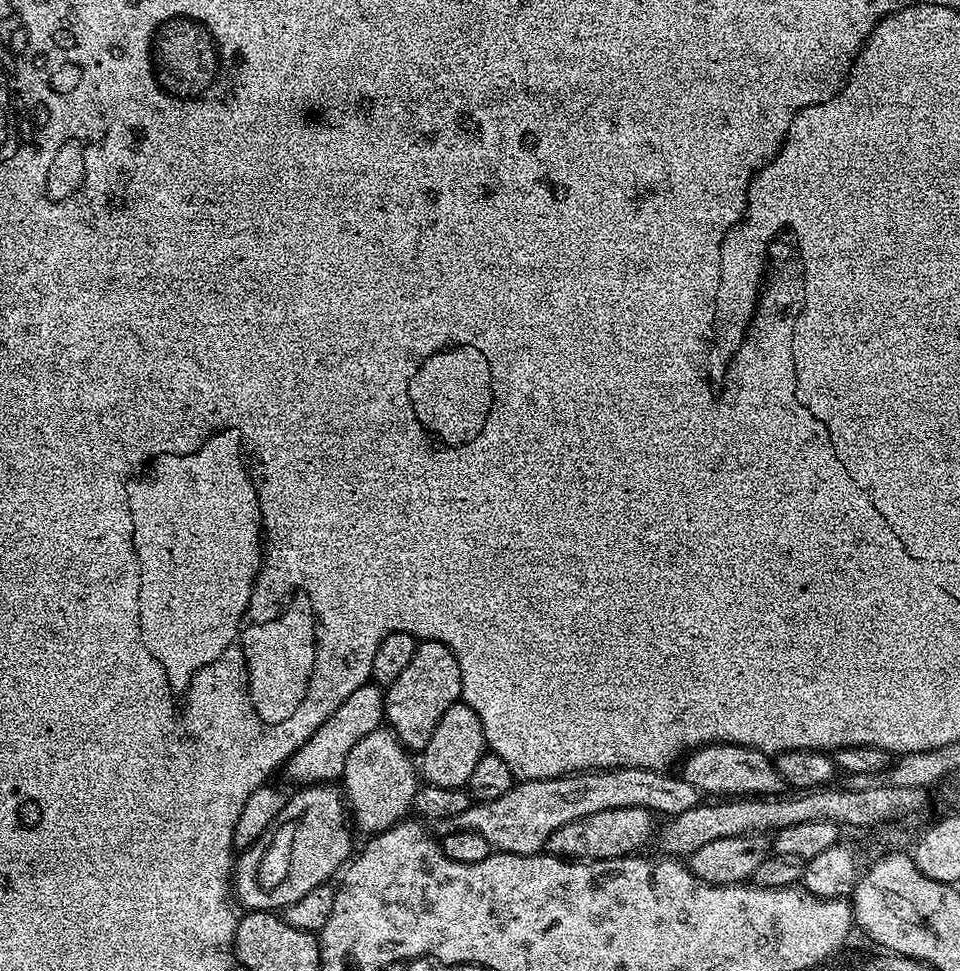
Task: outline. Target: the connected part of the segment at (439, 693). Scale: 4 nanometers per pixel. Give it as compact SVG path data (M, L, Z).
M421 640L417 643L414 650L414 658L410 658L410 666L394 678L392 684L387 685L384 693L384 719L387 727L396 733L396 737L403 742L404 747L413 754L423 753L426 742L434 738L434 726L438 726L442 714L450 710L461 699L460 691L462 690L462 674L458 666L458 658L442 642L433 640Z

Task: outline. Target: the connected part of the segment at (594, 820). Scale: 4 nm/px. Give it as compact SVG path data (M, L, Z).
M615 808L614 810L598 810L598 814L590 814L578 821L566 822L564 826L550 834L546 845L547 851L559 854L569 860L616 860L619 856L630 856L641 851L640 848L648 839L653 839L658 828L657 817L649 808Z

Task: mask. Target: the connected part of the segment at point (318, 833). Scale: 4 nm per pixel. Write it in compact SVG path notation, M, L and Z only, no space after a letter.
M335 783L310 784L296 790L285 799L278 818L256 843L235 857L231 879L235 903L254 912L290 907L310 890L329 883L331 876L349 863L354 852L352 832L344 793Z

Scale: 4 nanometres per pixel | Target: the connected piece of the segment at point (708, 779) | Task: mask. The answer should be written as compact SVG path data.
M702 744L698 748L692 749L691 752L687 753L683 757L682 765L684 764L684 769L682 769L682 775L686 782L690 782L690 786L694 786L697 790L697 793L704 794L706 792L707 797L710 798L768 798L773 795L773 793L780 794L785 791L786 785L783 778L778 774L778 770L776 769L773 757L769 755L767 752L759 752L758 750L754 750L753 748L747 748L746 746L742 746L741 744Z

